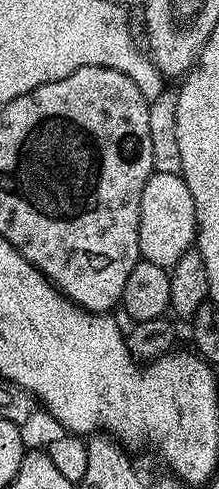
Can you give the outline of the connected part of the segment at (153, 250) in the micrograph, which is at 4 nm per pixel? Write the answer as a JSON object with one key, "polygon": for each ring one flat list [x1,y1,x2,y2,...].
{"polygon":[[153,170,152,176,142,189,142,205,138,217,138,245,141,259,171,269,178,261,178,257,182,257,182,253,193,250,195,241,194,197,190,197,190,189,183,175]]}

